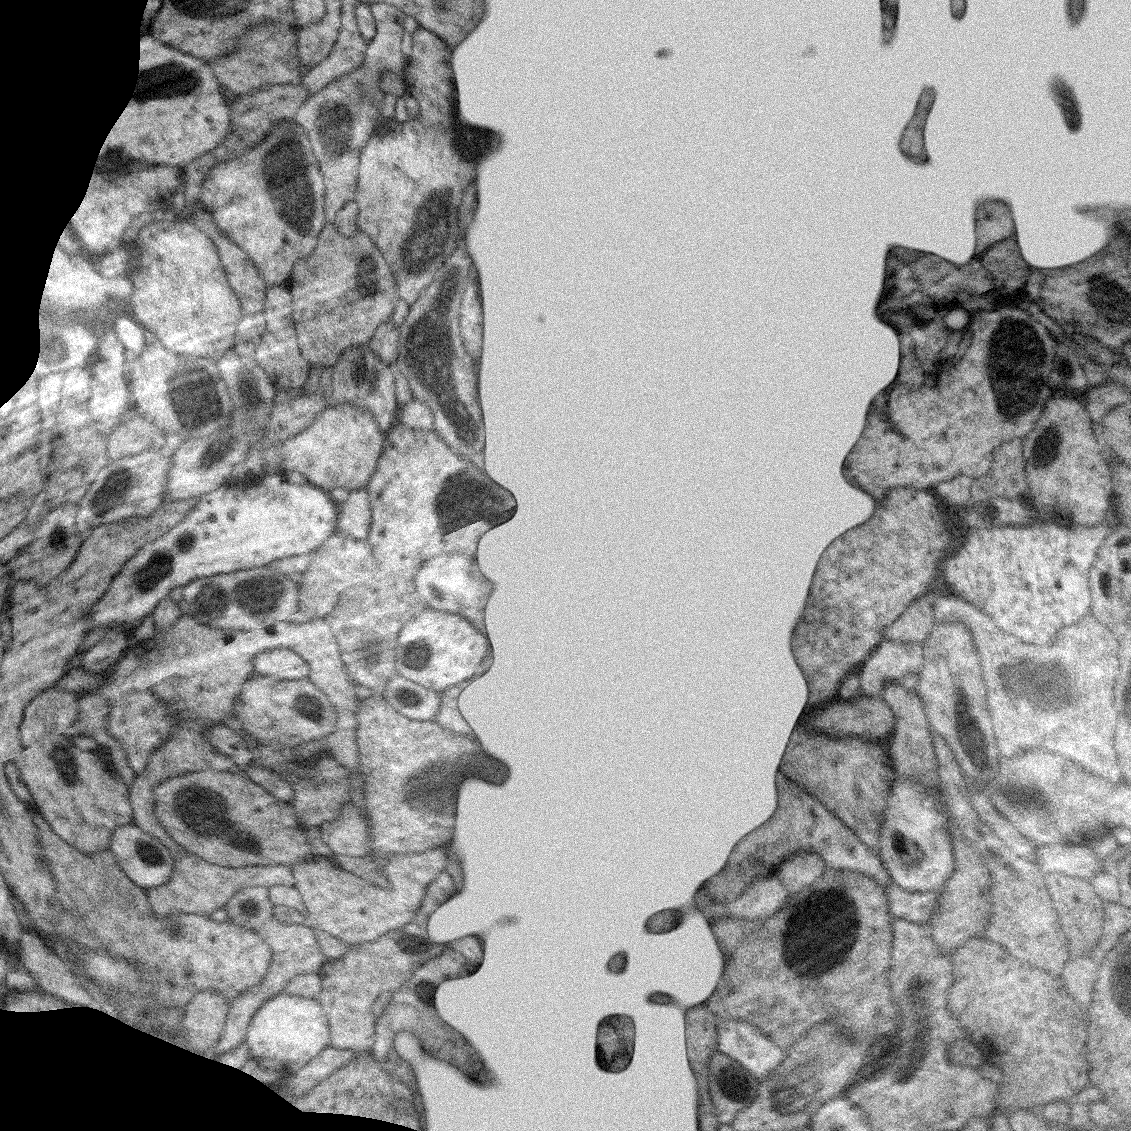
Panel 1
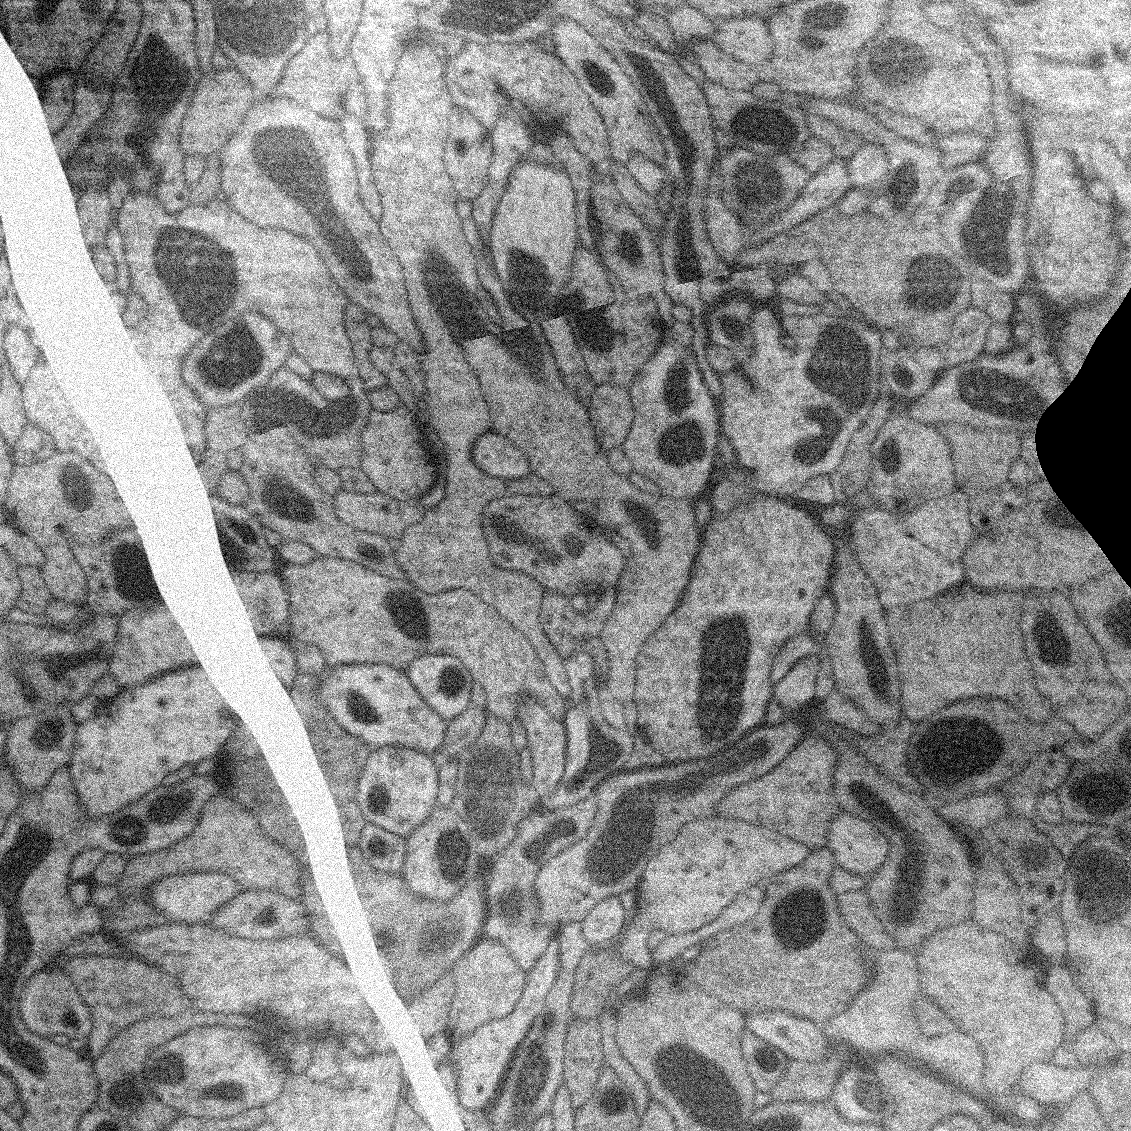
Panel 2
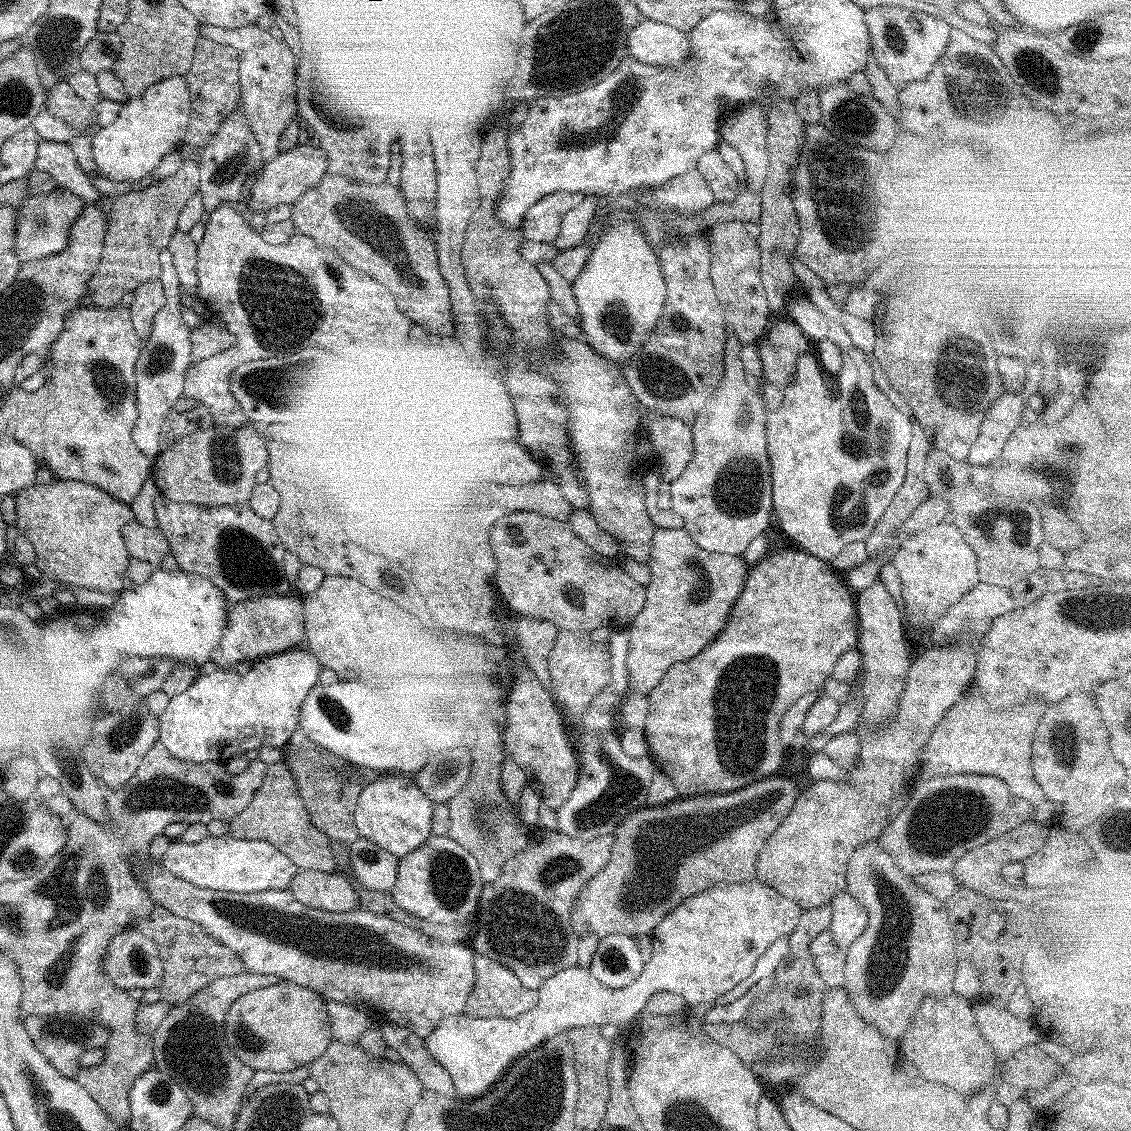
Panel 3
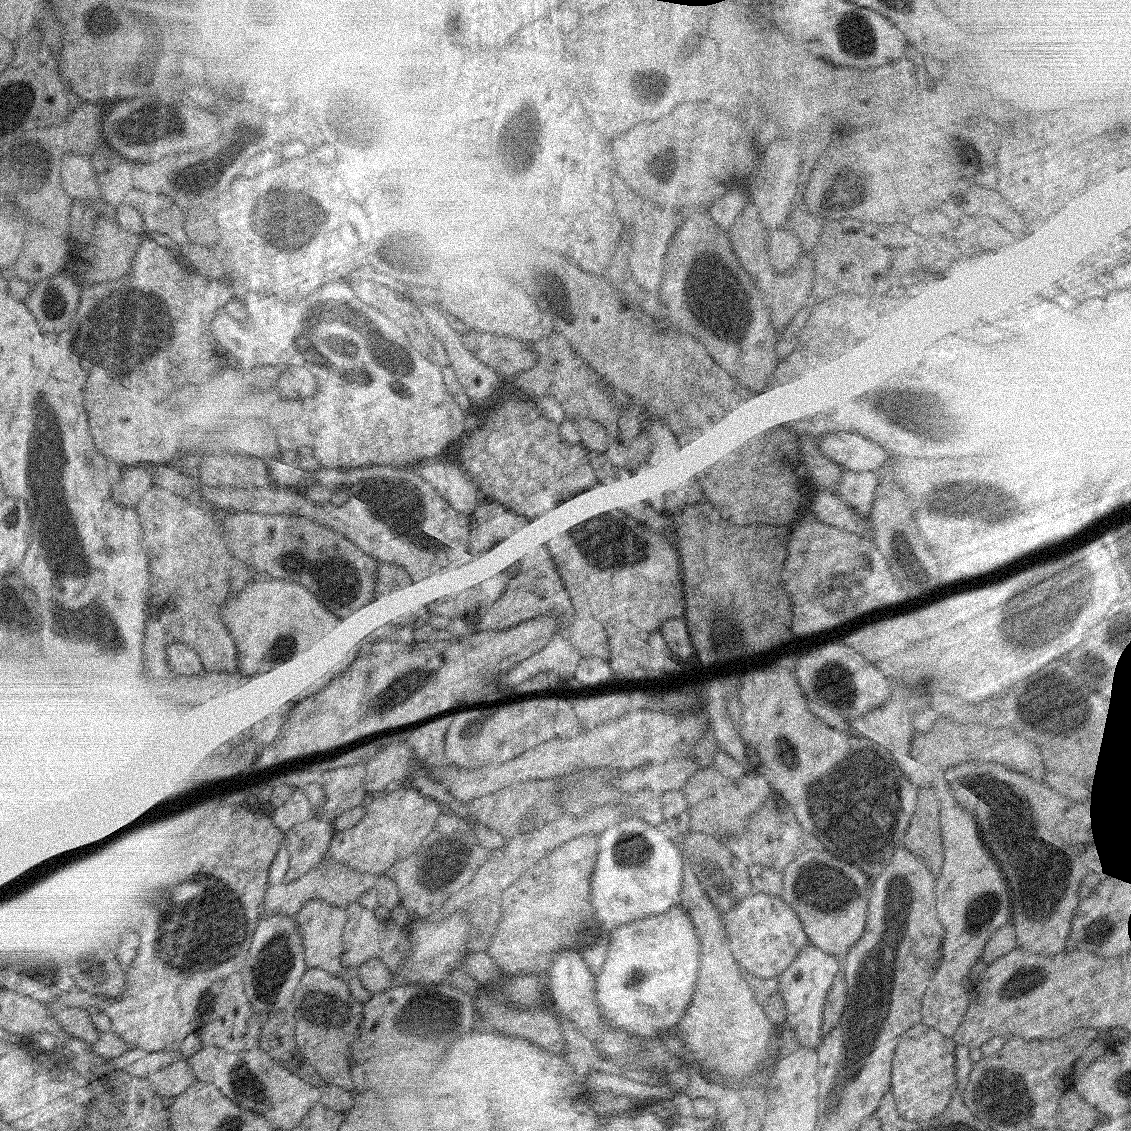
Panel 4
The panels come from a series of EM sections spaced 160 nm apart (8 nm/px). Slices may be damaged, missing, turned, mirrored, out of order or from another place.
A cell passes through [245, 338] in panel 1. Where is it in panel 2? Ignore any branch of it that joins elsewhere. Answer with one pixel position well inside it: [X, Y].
[37, 595]

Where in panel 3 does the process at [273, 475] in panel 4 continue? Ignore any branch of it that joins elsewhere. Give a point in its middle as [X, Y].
[778, 355]

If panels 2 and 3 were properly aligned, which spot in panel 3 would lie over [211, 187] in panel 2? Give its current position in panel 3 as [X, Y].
[291, 230]

